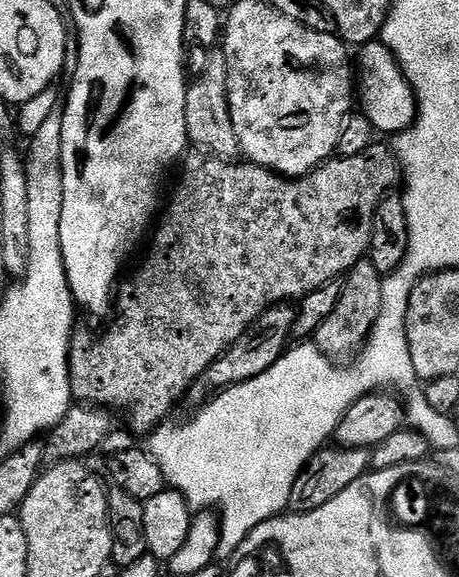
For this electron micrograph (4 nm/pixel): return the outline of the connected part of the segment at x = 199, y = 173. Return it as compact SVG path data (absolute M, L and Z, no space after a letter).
M382 141L372 143L365 153L357 153L353 157L344 159L332 157L321 166L316 167L309 175L301 175L298 179L288 179L285 175L277 175L268 167L258 167L250 161L228 161L218 157L199 157L203 159L186 160L187 168L179 179L179 188L171 199L171 204L162 212L157 226L154 228L155 244L151 247L151 259L143 263L143 268L132 277L131 283L124 282L118 288L118 298L123 298L123 316L112 325L111 331L104 333L100 339L86 339L85 336L76 334L71 349L71 393L76 400L87 405L94 405L104 409L116 409L127 411L131 418L131 427L135 431L150 433L160 426L168 418L167 415L175 407L179 398L188 394L192 383L198 380L199 376L206 373L211 362L232 343L237 341L249 329L249 325L268 307L276 303L296 301L302 295L315 291L318 287L326 285L330 279L346 276L351 267L359 259L364 258L371 249L371 234L375 228L375 210L379 203L388 193L396 190L401 179L401 168L399 158L395 156L394 150L387 147Z

